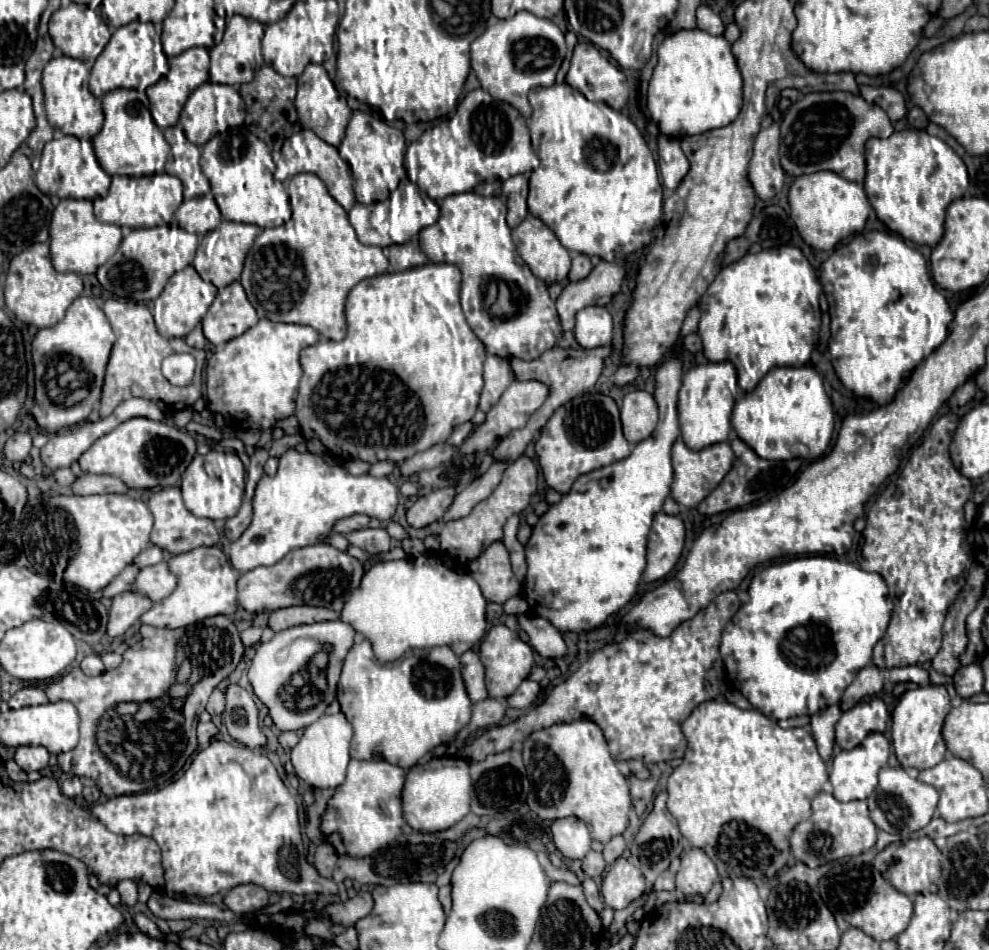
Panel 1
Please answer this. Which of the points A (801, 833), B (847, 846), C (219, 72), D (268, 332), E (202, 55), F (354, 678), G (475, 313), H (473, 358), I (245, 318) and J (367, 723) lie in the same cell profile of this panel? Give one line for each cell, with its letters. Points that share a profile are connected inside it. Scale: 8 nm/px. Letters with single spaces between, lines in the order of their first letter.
A B
C
D
E
F J
G
H
I

